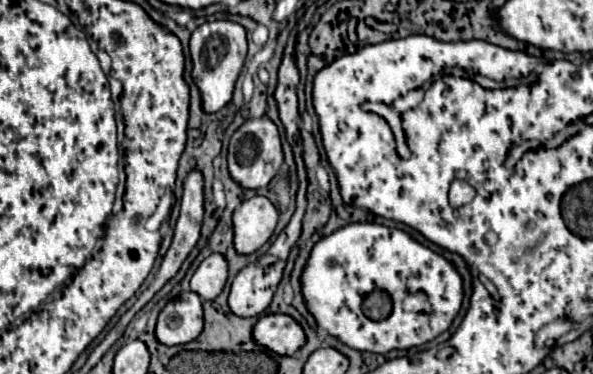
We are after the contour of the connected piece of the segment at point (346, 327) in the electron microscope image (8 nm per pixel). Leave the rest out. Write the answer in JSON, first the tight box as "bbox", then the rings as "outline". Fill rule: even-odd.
{"bbox":[301,223,463,353],"outline":[[[349,223],[323,237],[309,255],[301,283],[307,309],[319,327],[353,349],[373,353],[427,343],[427,321],[423,321],[423,313],[405,313],[401,309],[407,293],[421,289],[429,295],[433,313],[427,315],[437,315],[437,303],[463,303],[463,279],[451,261],[417,243],[409,233],[377,223]],[[375,287],[385,287],[393,295],[393,303],[397,303],[395,311],[383,321],[371,321],[361,311],[363,297]]]}

